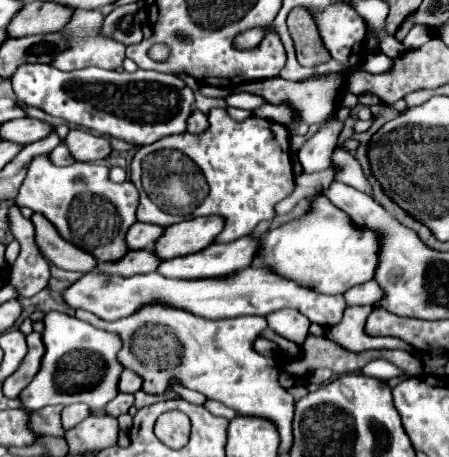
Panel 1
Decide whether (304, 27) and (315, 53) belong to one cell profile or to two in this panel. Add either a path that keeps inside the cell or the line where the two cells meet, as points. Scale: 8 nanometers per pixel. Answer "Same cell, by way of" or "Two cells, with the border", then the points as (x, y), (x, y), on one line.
Same cell, by way of (309, 40)

